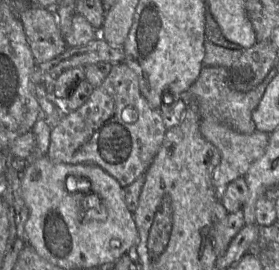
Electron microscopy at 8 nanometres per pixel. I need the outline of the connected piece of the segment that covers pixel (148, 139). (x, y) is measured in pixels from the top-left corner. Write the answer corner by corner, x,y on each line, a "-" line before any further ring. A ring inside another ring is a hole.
122,62
112,66
106,79
94,88
86,103
75,111
67,111
52,127
46,155
54,162
98,165
124,188
145,174
162,145
166,130
159,111
151,108
141,94
135,72

